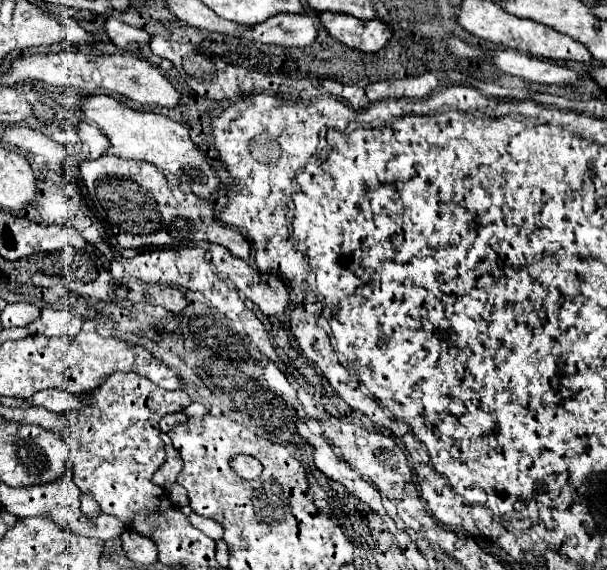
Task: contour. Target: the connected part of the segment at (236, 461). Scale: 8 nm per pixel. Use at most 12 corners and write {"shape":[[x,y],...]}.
{"shape":[[234,456],[230,466],[242,478],[258,478],[262,464],[254,456]]}

